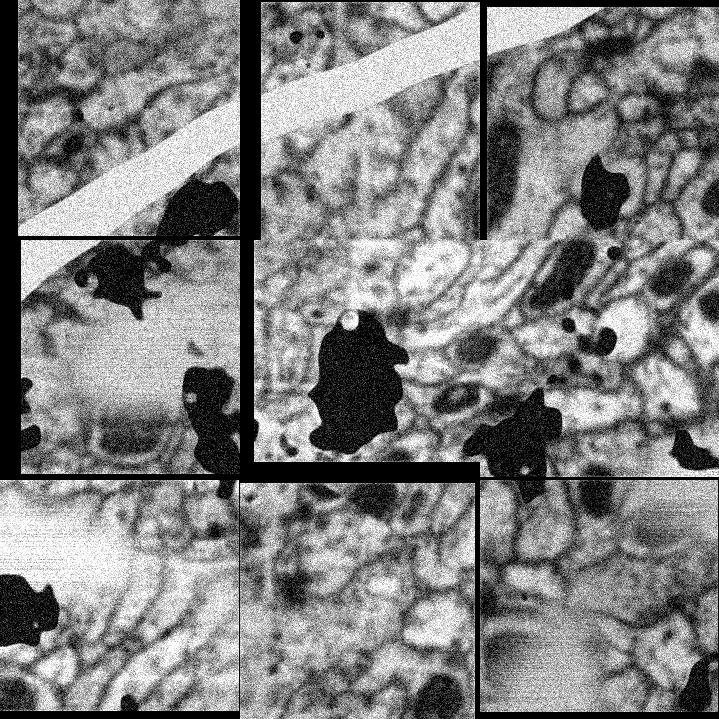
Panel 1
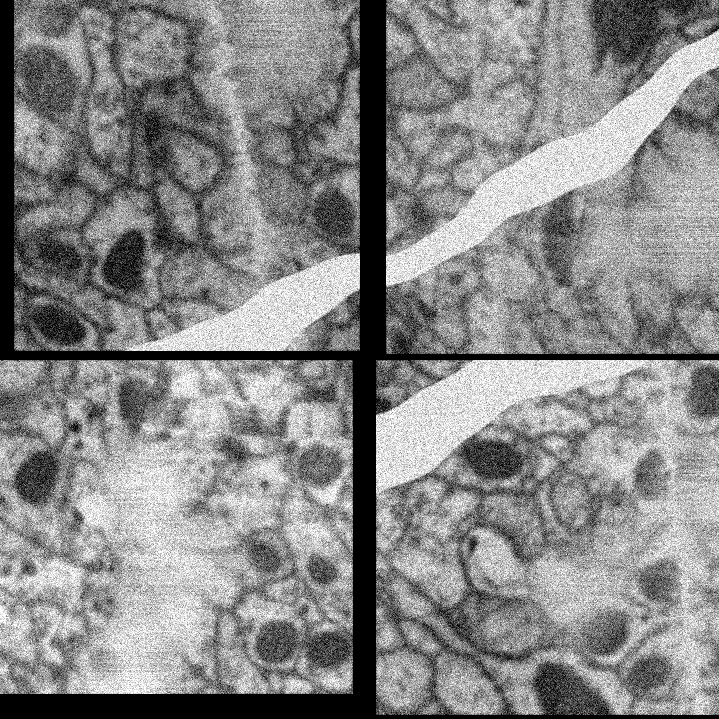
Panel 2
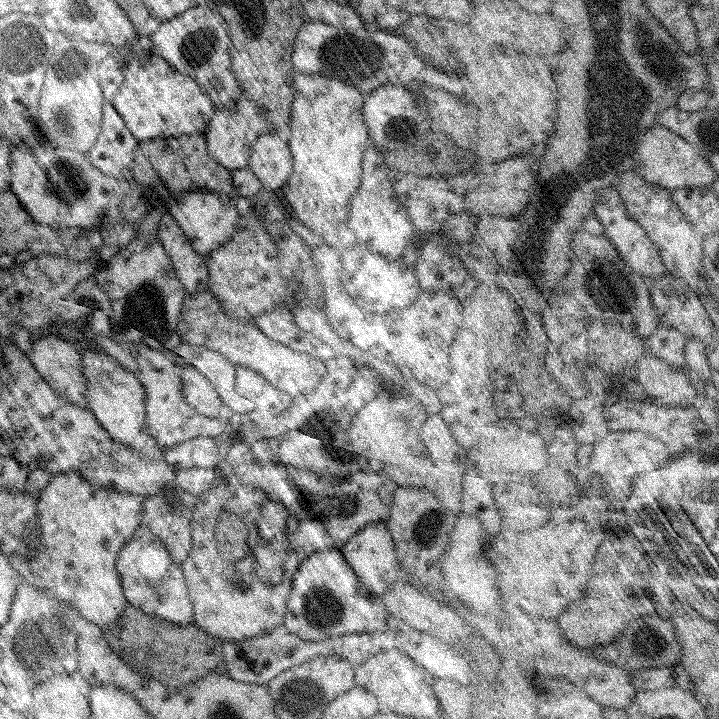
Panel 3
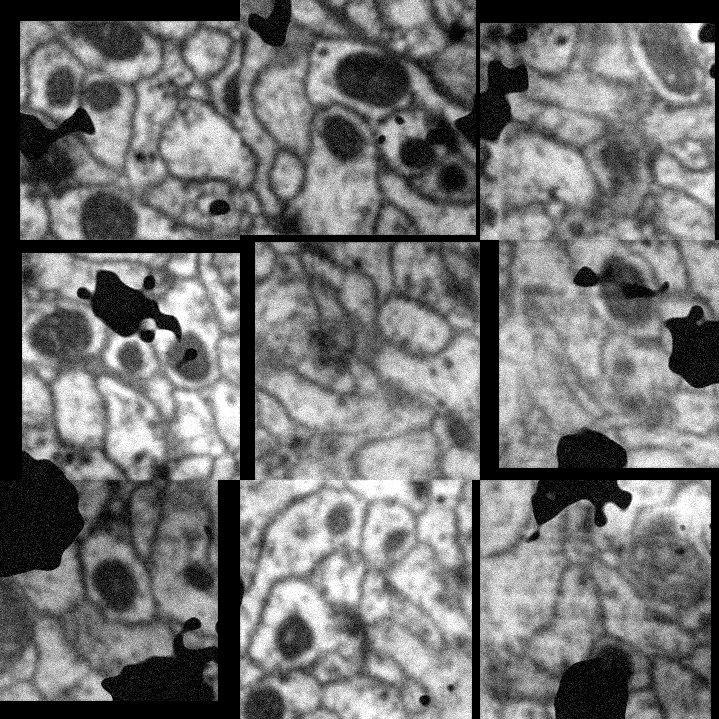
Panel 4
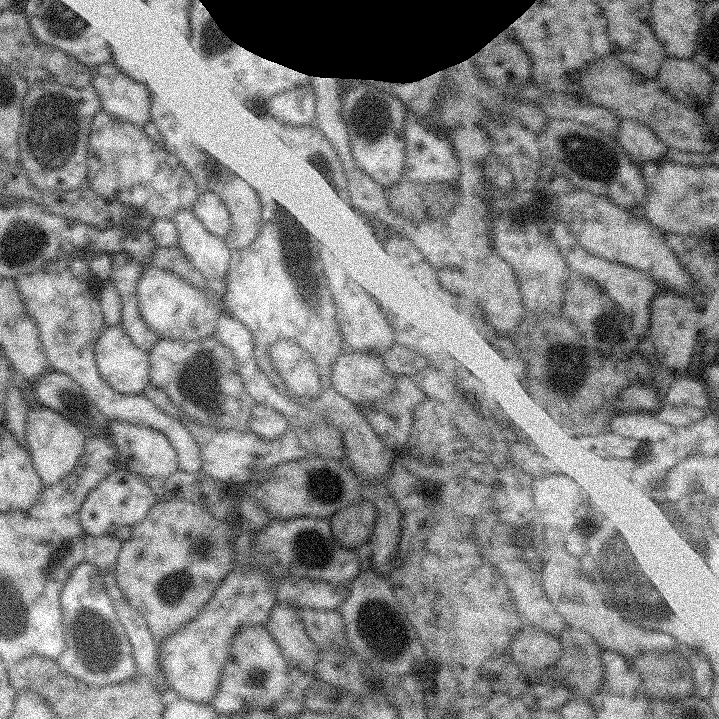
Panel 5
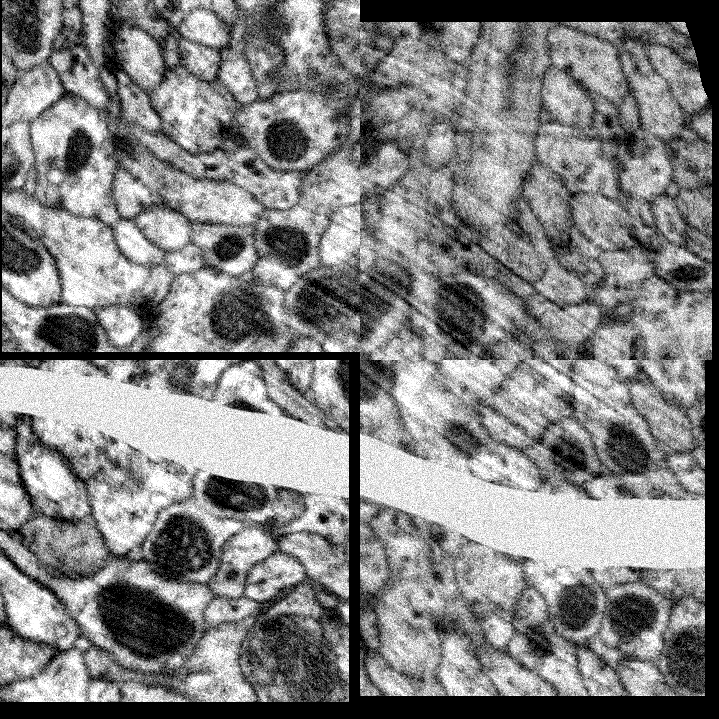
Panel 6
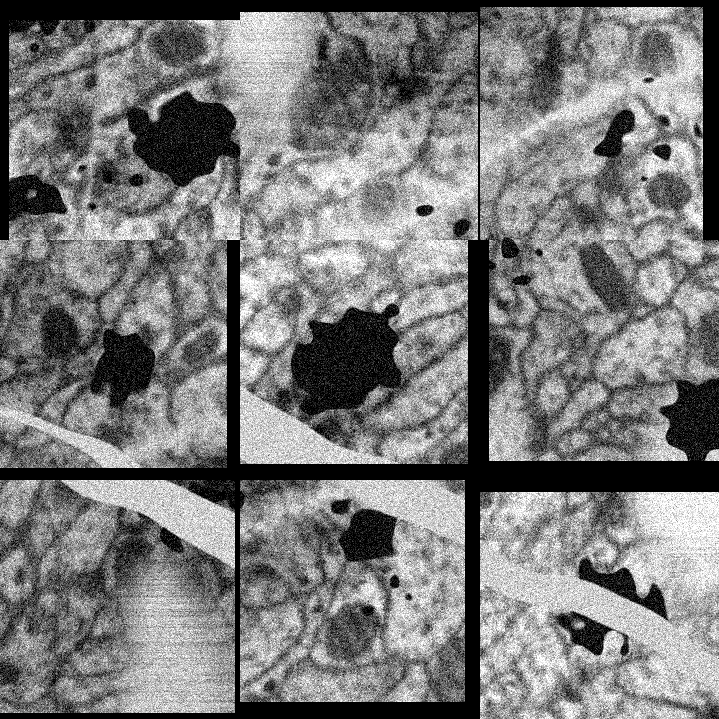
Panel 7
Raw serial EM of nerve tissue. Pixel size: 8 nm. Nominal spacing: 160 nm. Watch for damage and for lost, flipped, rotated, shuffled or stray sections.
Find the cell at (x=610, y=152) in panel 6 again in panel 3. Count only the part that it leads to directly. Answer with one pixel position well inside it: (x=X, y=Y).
(x=600, y=278)

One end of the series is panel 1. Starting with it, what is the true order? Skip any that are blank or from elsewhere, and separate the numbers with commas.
1, 5, 7, 4, 3, 2, 6

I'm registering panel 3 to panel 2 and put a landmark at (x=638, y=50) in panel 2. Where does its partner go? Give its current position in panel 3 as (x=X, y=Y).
(x=631, y=145)

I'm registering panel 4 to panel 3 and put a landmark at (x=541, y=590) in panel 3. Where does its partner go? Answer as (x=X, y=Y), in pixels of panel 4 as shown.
(x=510, y=609)

